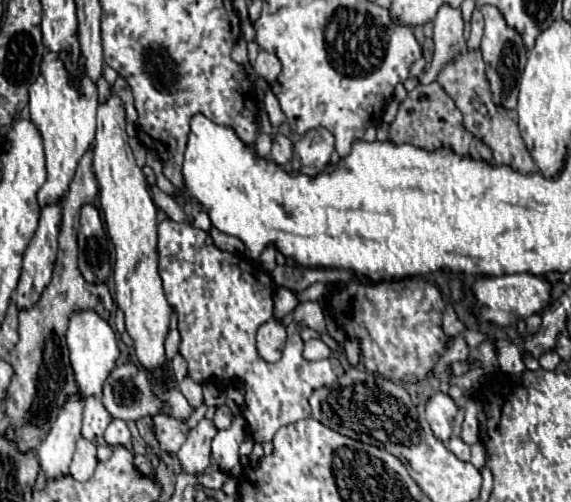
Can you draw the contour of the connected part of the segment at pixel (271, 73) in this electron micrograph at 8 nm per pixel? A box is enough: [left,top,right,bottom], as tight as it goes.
[254,50,282,84]

